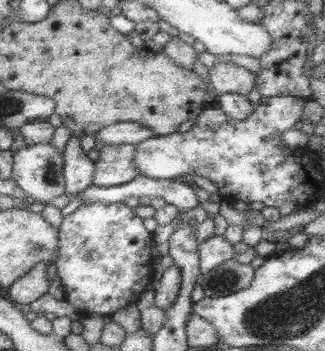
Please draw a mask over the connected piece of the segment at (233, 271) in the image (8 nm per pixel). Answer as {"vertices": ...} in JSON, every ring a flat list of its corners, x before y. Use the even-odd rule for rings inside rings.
{"vertices":[[231,259,208,272,200,285,205,289,206,296,219,298,249,288,255,275,256,268,249,263,241,264]]}

